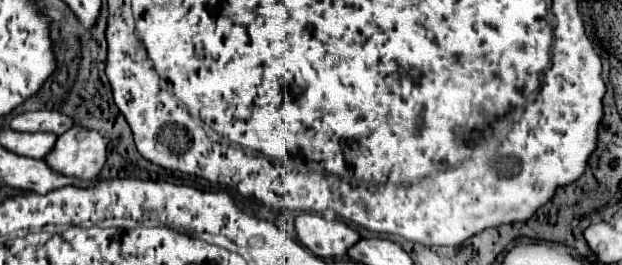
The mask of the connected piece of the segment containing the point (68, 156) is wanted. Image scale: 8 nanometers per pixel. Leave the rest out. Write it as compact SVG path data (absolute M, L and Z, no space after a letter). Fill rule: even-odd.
M73 126L69 132L57 138L57 148L45 158L51 168L65 176L75 176L79 180L95 178L107 160L105 138L83 126Z

